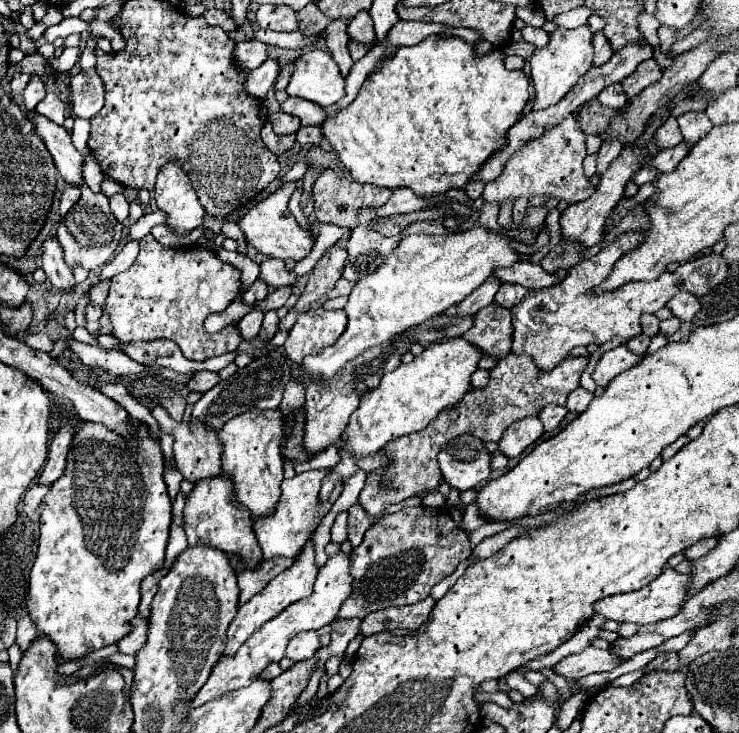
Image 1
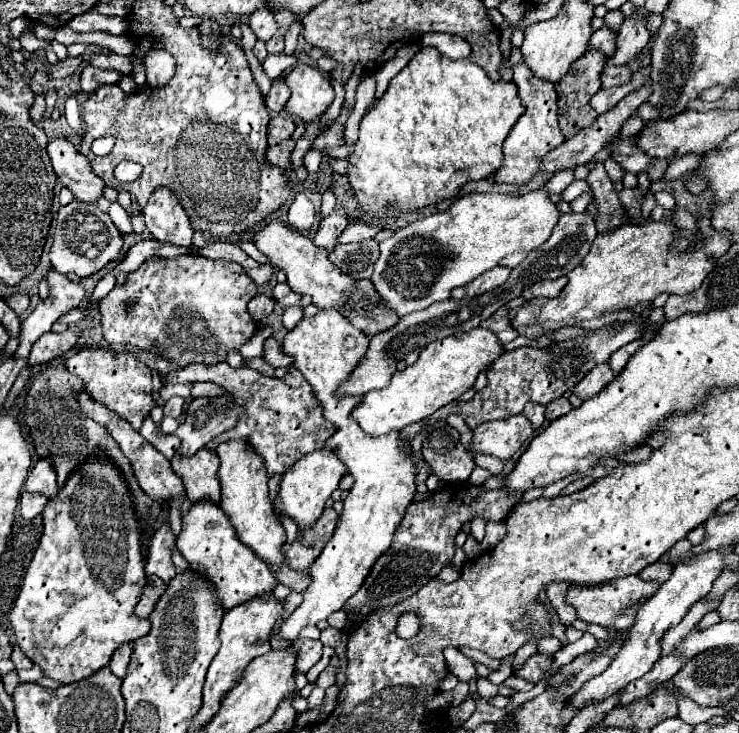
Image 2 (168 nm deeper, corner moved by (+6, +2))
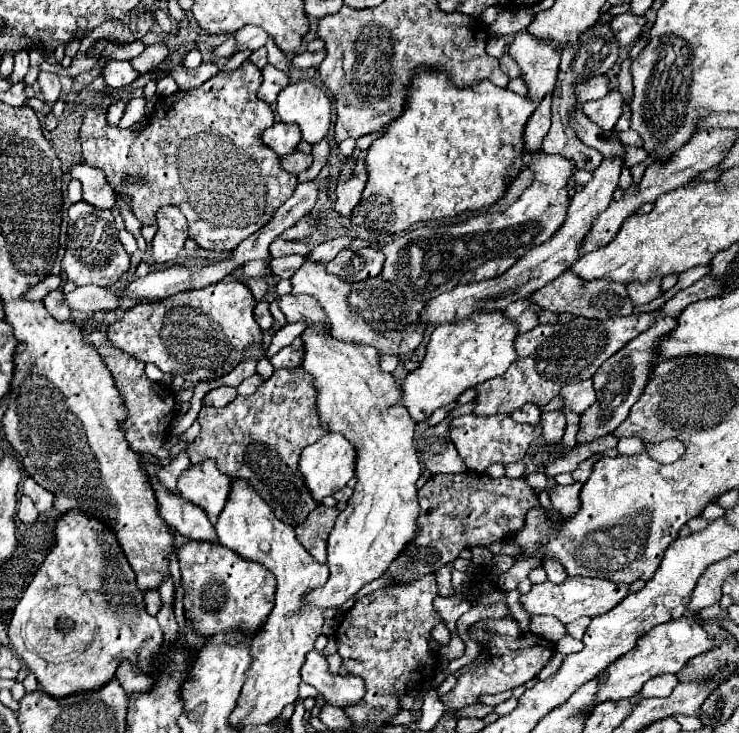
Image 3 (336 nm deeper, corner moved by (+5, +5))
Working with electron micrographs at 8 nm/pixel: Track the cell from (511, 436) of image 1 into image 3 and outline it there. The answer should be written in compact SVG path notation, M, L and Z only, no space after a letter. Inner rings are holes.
M463 414L463 416L457 416L451 420L449 436L451 436L459 456L467 464L467 468L475 470L475 472L485 472L485 468L491 466L493 462L509 464L509 462L521 460L525 456L525 452L529 450L529 446L541 436L541 428L529 426L529 424L519 424L511 416L505 416L505 414L493 414L493 416Z

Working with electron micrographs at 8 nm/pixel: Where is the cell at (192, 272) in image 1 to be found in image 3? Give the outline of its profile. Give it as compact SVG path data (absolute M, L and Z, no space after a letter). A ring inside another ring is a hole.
M231 276L223 278L217 284L211 284L203 290L197 292L181 292L151 304L139 304L133 310L127 310L123 318L119 318L115 324L107 328L109 340L121 348L123 352L131 354L133 358L145 362L145 364L155 364L159 370L169 372L169 374L179 374L187 382L201 382L201 380L213 380L229 374L245 354L245 348L251 344L261 344L263 342L263 332L259 324L253 318L253 308L255 308L255 298L251 290L243 282L235 282Z

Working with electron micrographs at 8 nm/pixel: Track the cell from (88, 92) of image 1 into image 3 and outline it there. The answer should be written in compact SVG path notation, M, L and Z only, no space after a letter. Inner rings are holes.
M111 60L105 70L103 70L103 78L105 84L111 88L123 88L133 84L139 78L139 72L135 72L135 68L131 66L131 62L117 62Z

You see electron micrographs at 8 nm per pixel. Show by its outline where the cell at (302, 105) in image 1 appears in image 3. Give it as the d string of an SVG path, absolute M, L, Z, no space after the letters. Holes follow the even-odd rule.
M265 66L263 68L263 82L257 90L257 98L265 100L267 104L273 104L277 100L277 94L289 84L289 78L285 78L285 74L281 74L281 70L277 70L275 66Z

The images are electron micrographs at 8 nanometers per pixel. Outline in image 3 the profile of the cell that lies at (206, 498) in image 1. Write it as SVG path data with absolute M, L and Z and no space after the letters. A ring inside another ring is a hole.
M187 542L179 548L177 552L179 568L181 568L181 584L183 584L183 606L185 606L185 618L187 622L193 624L197 634L203 640L211 640L219 632L235 632L239 630L241 634L255 636L265 618L269 616L273 608L273 574L265 570L263 564L251 562L245 558L239 558L233 554L233 550L221 546L221 544L207 544L207 542Z

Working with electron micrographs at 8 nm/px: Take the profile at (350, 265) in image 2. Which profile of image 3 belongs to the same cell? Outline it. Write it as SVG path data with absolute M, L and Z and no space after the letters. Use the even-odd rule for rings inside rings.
M361 248L361 250L341 250L327 266L327 274L333 274L347 282L359 282L367 278L379 276L383 268L383 252L373 248Z

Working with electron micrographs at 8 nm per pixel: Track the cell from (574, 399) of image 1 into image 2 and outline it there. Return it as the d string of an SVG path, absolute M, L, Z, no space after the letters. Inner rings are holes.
M558 397L558 399L554 399L552 403L548 403L546 405L546 421L552 421L552 419L558 419L558 417L562 417L562 415L566 415L566 413L570 413L574 407L572 407L572 403L568 401L568 399L564 399L564 397Z

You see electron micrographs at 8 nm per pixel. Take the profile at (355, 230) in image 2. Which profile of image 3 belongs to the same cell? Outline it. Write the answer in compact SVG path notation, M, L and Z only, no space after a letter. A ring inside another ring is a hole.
M341 236L341 238L335 238L335 240L329 240L329 242L323 242L319 246L315 246L309 254L309 260L311 262L331 262L331 258L337 256L337 252L341 252L345 246L349 246L353 238L351 236Z

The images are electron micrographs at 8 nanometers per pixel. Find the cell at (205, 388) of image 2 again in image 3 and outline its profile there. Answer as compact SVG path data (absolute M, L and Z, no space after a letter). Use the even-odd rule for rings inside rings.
M219 386L215 390L211 390L205 398L203 398L203 404L205 406L215 406L215 408L223 408L227 406L229 402L233 402L237 396L237 390L235 388L229 388L229 386Z

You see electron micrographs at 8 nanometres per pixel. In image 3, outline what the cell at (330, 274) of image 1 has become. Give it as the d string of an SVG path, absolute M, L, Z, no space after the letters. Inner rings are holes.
M359 170L359 172L353 172L345 182L339 182L337 186L337 204L335 204L335 210L341 214L341 216L351 216L353 208L359 204L359 196L365 188L365 182L367 182L367 172Z

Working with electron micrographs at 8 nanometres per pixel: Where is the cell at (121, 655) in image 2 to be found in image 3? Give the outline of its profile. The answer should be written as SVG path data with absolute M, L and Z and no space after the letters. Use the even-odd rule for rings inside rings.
M123 662L121 668L117 670L117 680L123 686L127 698L131 698L133 694L145 694L153 688L153 678L149 678L147 674L141 674L135 666Z

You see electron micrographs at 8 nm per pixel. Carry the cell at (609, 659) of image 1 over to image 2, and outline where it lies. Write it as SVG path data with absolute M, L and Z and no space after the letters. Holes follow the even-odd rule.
M536 653L536 655L532 655L532 657L524 663L524 667L522 667L516 675L536 683L536 681L540 681L540 679L542 679L542 675L544 675L548 669L550 669L550 661L548 661L548 657L546 657L546 655Z

